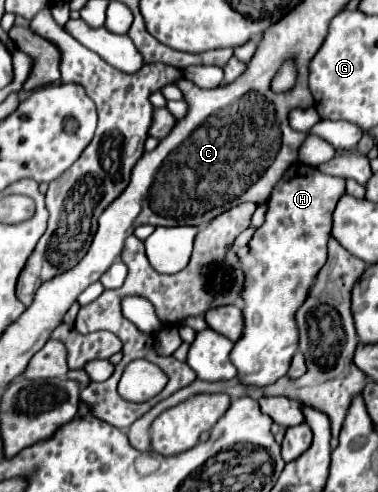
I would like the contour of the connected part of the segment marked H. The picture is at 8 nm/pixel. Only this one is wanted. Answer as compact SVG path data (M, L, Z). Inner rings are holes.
M294 163L274 187L274 193L268 199L268 213L266 221L254 233L250 245L250 255L256 259L256 265L246 271L250 283L246 283L242 291L244 305L244 335L234 343L230 359L238 369L238 381L244 387L264 387L274 383L276 379L284 377L294 351L298 349L298 329L294 321L296 309L306 299L308 289L314 283L318 267L326 261L326 241L332 229L332 213L336 209L338 199L344 193L344 179L324 175L318 169L302 163Z

